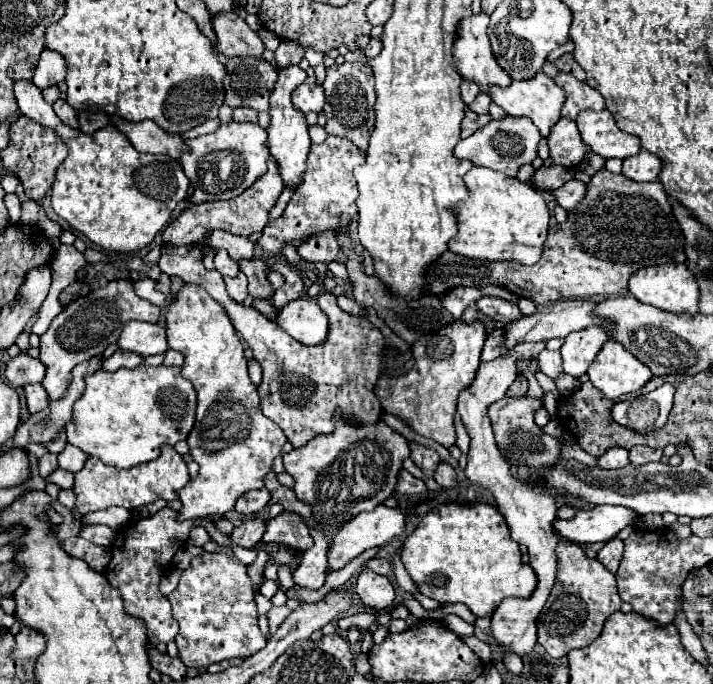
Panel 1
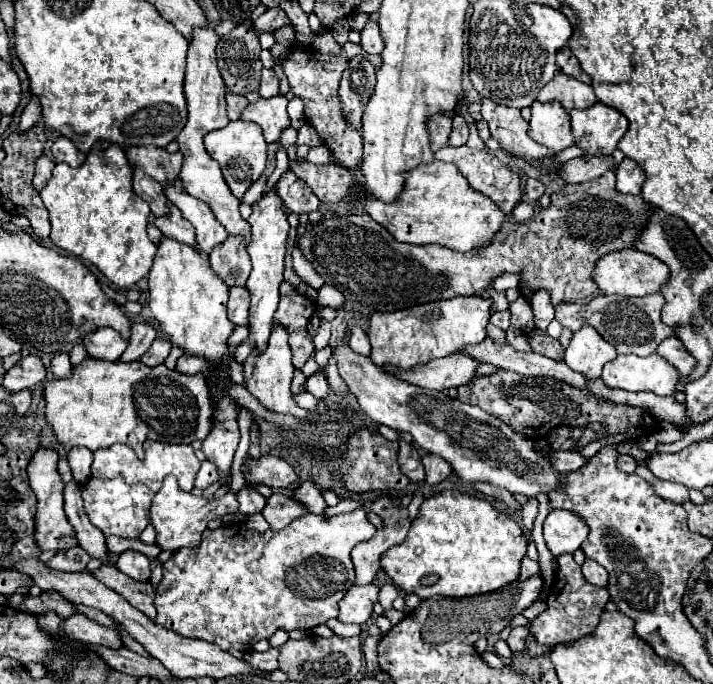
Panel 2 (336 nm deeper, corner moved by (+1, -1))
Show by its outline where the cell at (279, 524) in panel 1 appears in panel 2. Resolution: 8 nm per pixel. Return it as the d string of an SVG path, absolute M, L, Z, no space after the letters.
M305 480L305 482L295 490L293 498L299 500L301 504L309 506L309 510L315 512L315 514L323 514L325 508L327 508L327 504L325 504L325 500L323 500L323 496L321 496L321 490L315 486L313 480Z

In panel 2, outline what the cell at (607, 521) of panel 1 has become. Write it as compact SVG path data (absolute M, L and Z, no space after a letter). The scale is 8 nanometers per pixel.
M551 510L543 522L545 542L555 558L561 554L573 554L587 538L587 532L587 524L567 510Z

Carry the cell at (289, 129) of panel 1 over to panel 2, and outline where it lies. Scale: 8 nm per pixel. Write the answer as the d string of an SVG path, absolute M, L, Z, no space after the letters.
M271 190L263 194L259 202L253 204L253 214L247 220L251 224L251 240L249 240L249 256L253 262L253 270L249 274L249 280L245 288L251 296L251 308L249 308L249 336L235 348L233 358L235 362L243 364L251 352L263 352L271 334L271 320L279 304L279 286L283 282L283 258L285 258L285 242L289 234L289 222L281 208L281 198L277 196L277 190Z

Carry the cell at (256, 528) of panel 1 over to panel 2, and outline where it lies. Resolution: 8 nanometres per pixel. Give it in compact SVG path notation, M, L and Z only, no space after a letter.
M273 494L267 498L267 506L263 510L263 516L273 530L281 530L305 514L309 514L309 510L301 502L283 494Z

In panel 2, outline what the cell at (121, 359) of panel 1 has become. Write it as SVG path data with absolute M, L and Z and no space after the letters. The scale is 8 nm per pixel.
M157 338L151 348L141 356L141 362L147 364L147 366L157 366L157 364L163 364L165 358L169 356L171 352L171 342L165 340L165 338Z

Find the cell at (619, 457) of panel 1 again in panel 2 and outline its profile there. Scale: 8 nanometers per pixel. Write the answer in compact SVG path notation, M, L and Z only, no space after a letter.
M559 450L559 452L553 452L553 466L557 472L569 472L569 470L577 470L581 466L587 464L587 458L581 456L577 450Z

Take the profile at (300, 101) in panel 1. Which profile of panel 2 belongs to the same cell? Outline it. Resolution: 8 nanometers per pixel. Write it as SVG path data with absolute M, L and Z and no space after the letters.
M273 96L273 98L259 98L255 104L249 104L241 112L241 120L255 122L261 126L265 134L265 142L277 142L281 136L281 130L289 126L287 116L287 98L285 96Z

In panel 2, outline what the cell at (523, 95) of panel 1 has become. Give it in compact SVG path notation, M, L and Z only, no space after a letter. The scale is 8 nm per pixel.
M533 102L531 120L529 120L529 136L555 152L561 152L573 146L571 122L567 110L559 102Z

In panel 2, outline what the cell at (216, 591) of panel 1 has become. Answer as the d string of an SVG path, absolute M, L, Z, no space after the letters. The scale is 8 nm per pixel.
M363 508L355 510L355 512L349 512L349 514L337 514L337 516L331 516L331 518L325 518L325 516L317 516L317 514L307 514L307 516L301 516L297 520L293 520L287 528L283 530L267 530L267 532L257 532L257 530L249 530L245 525L239 523L229 524L229 526L221 526L217 530L205 530L203 532L203 540L197 548L189 550L177 550L165 564L163 564L163 580L157 588L157 598L155 598L155 608L157 608L157 618L155 622L163 628L171 628L175 630L177 634L185 636L185 638L197 638L197 640L207 640L207 642L213 642L217 644L221 650L229 650L229 648L235 648L235 650L241 650L241 652L247 652L247 648L251 648L255 642L263 640L263 638L269 638L273 632L277 632L279 628L281 630L309 630L317 624L325 624L329 618L337 618L337 610L339 610L339 600L345 596L345 592L353 586L353 578L355 578L355 570L353 570L353 564L349 562L349 552L355 544L363 542L363 540L369 540L371 536L375 534L375 526L367 520L367 512Z

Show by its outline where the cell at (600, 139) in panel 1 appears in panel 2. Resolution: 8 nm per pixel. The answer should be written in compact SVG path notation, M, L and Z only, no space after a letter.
M595 102L583 110L571 110L571 126L577 146L585 150L587 156L609 156L617 148L617 142L627 132L627 118L615 108Z

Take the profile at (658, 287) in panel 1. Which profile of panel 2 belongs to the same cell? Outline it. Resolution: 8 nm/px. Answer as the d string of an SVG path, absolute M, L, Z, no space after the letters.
M635 248L615 250L613 254L605 254L605 258L597 260L597 266L593 270L593 280L597 282L599 290L621 290L621 292L611 292L621 296L645 296L659 292L661 286L667 282L667 278L669 278L669 268L661 260L643 254Z

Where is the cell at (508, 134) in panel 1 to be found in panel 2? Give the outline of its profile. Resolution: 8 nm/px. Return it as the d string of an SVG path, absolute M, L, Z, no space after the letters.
M445 146L441 150L435 152L435 158L441 160L441 162L451 162L455 164L461 174L467 178L469 186L479 192L479 194L485 194L487 198L491 198L503 212L505 216L511 216L513 214L513 208L519 204L521 200L521 190L519 190L519 176L509 170L503 162L499 162L493 154L485 152L485 150L473 150L469 146L459 146L459 148L453 148L453 146Z

